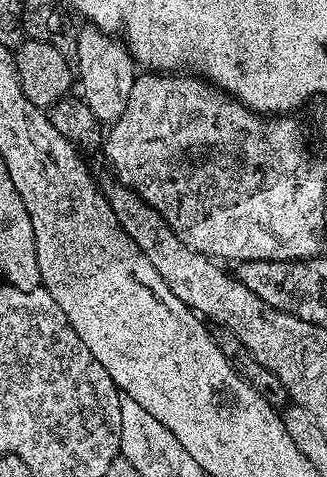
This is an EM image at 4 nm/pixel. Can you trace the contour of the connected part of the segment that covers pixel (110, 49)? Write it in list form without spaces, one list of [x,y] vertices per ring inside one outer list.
[[[85,27],[77,29],[78,41],[76,42],[78,59],[76,80],[79,85],[82,83],[80,96],[100,122],[111,124],[122,116],[124,107],[128,104],[138,68],[123,41],[111,33],[101,32],[96,27]]]

